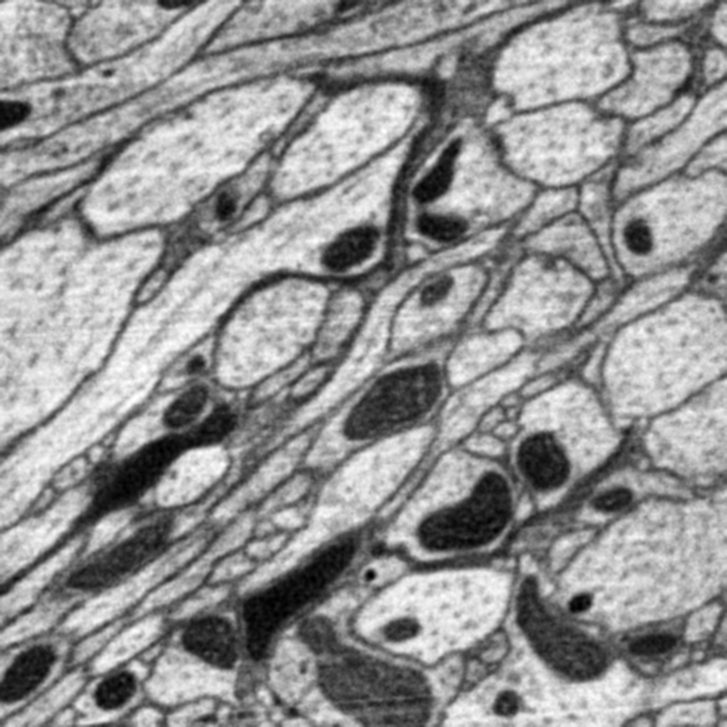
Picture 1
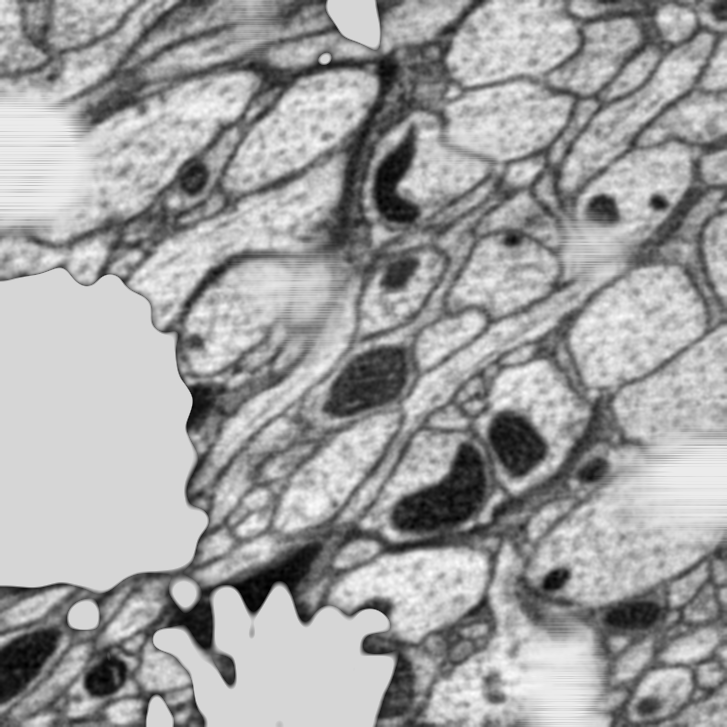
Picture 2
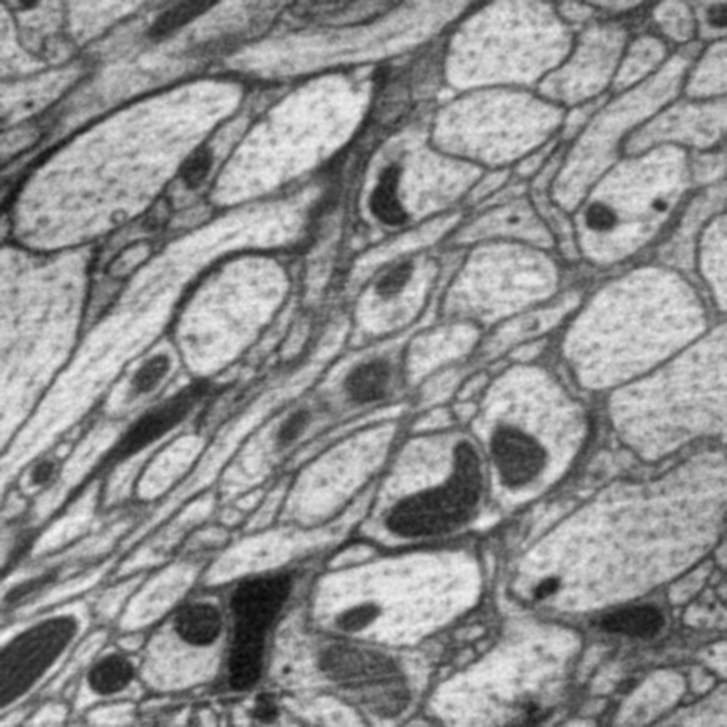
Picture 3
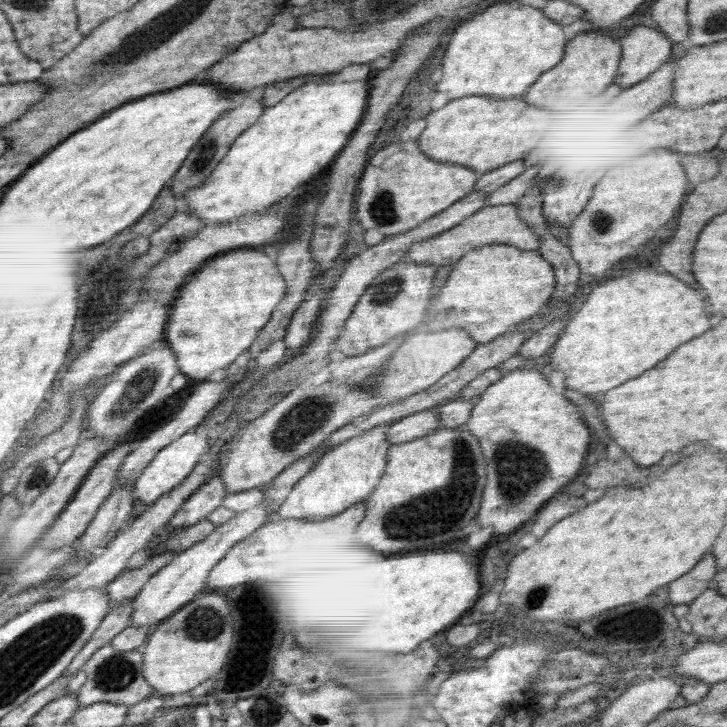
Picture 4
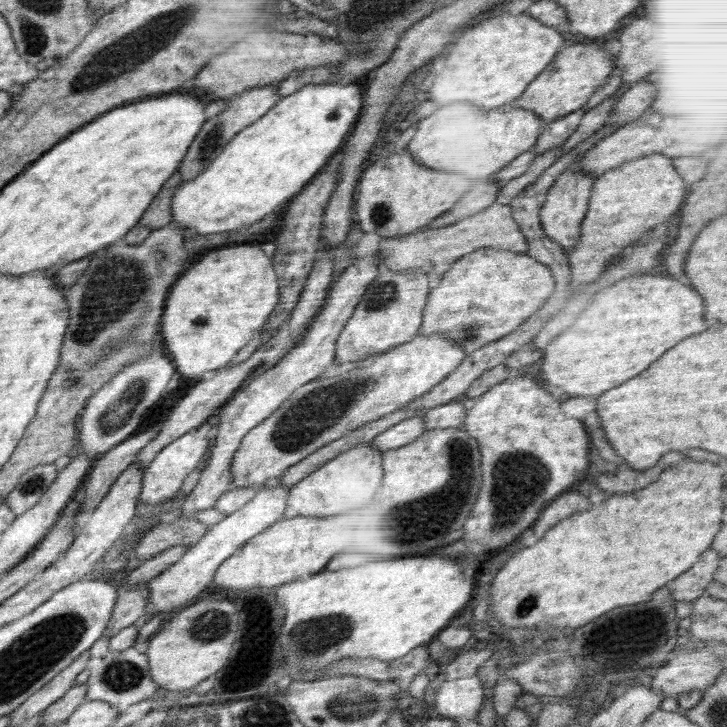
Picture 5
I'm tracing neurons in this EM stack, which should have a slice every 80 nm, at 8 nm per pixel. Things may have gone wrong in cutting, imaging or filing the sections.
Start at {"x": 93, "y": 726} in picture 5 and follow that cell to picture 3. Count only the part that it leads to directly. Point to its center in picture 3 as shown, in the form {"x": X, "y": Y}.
{"x": 122, "y": 714}

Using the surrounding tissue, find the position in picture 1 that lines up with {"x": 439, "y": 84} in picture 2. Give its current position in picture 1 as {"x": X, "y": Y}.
{"x": 479, "y": 109}

